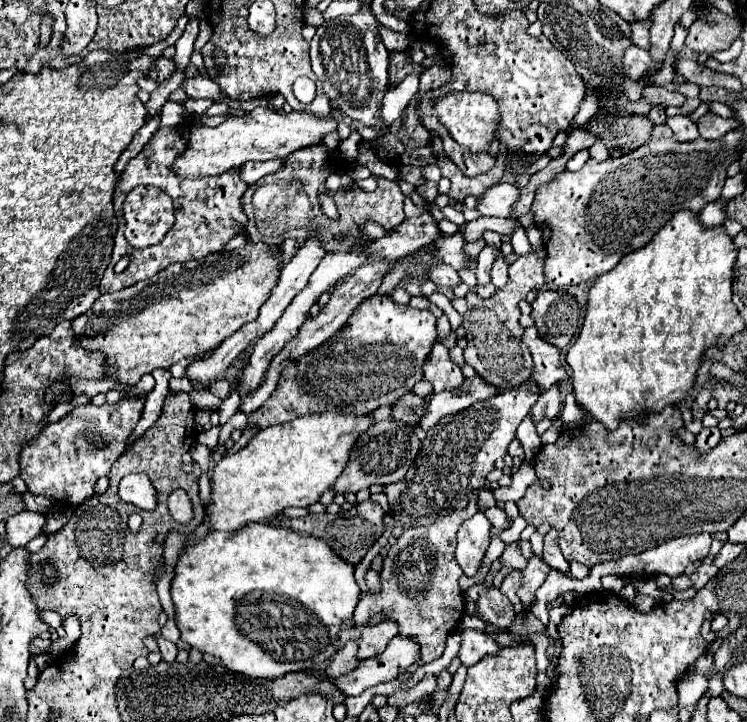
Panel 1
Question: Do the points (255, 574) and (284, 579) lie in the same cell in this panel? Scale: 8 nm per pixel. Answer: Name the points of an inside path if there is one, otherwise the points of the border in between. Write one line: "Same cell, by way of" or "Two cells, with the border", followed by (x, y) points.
Same cell, by way of (270, 577)

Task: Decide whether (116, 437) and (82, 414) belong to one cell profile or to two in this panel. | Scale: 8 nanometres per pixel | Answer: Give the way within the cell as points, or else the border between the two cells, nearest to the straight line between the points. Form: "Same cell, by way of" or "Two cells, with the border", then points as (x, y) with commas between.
Same cell, by way of (107, 427), (103, 417)

